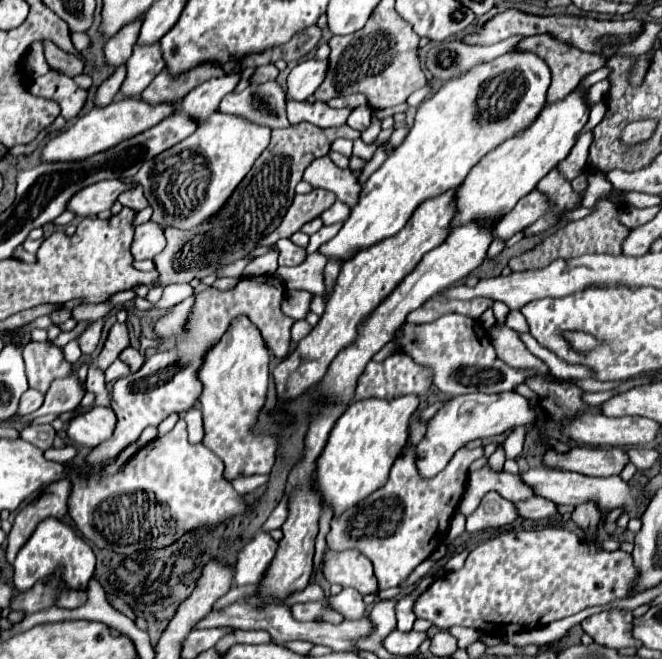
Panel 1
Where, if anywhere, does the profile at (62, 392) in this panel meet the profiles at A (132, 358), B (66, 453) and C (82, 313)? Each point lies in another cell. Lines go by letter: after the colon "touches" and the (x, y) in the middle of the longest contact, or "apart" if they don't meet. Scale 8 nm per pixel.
A: apart
B: apart
C: apart

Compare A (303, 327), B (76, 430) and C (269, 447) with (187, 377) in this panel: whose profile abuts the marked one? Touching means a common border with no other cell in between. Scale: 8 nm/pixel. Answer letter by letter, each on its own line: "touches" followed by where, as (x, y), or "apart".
A: touches (290, 331)
B: touches (112, 431)
C: touches (220, 339)

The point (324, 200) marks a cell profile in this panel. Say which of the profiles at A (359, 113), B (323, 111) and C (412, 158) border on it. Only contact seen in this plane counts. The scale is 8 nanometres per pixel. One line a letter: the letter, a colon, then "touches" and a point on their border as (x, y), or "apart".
A: apart
B: apart
C: apart

